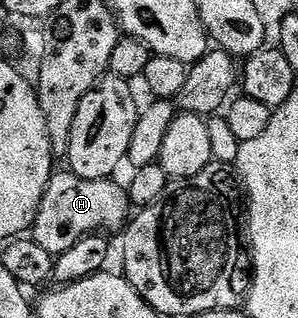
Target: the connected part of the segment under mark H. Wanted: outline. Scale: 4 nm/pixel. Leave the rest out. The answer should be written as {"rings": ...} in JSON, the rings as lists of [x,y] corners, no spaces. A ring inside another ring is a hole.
{"rings":[[[70,171],[63,172],[53,172],[30,230],[30,239],[54,259],[70,251],[83,237],[99,234],[103,225],[120,231],[130,220],[129,190],[123,184],[120,186],[116,179],[107,177],[82,179]]]}

